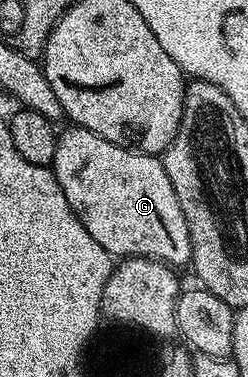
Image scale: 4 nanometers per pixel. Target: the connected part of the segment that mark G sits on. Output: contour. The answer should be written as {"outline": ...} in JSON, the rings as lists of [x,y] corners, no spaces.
{"outline":[[[70,129],[59,134],[53,169],[57,184],[61,184],[61,192],[65,192],[65,200],[69,200],[85,232],[89,232],[89,236],[93,236],[93,240],[113,256],[149,258],[153,262],[166,262],[172,268],[186,267],[191,261],[189,228],[162,161],[153,154],[127,150],[88,130]]]}

